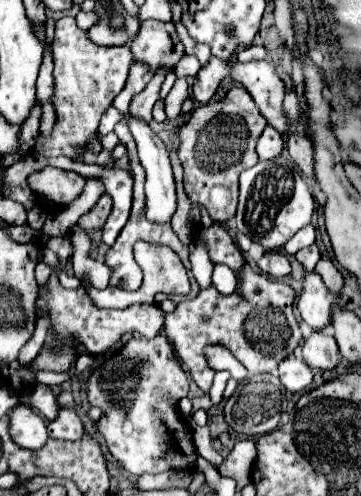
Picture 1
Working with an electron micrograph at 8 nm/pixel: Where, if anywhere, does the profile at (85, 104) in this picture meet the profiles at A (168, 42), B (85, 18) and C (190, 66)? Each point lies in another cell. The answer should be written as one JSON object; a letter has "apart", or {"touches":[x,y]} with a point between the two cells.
{"A":{"touches":[131,52]},"B":{"touches":[78,25]},"C":"apart"}

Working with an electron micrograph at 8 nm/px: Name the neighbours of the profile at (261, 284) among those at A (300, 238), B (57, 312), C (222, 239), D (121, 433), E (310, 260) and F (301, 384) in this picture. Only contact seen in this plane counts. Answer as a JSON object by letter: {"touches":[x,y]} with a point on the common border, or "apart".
{"A":"apart","B":{"touches":[163,320]},"C":{"touches":[242,266]},"D":{"touches":[174,351]},"E":"apart","F":{"touches":[282,359]}}

